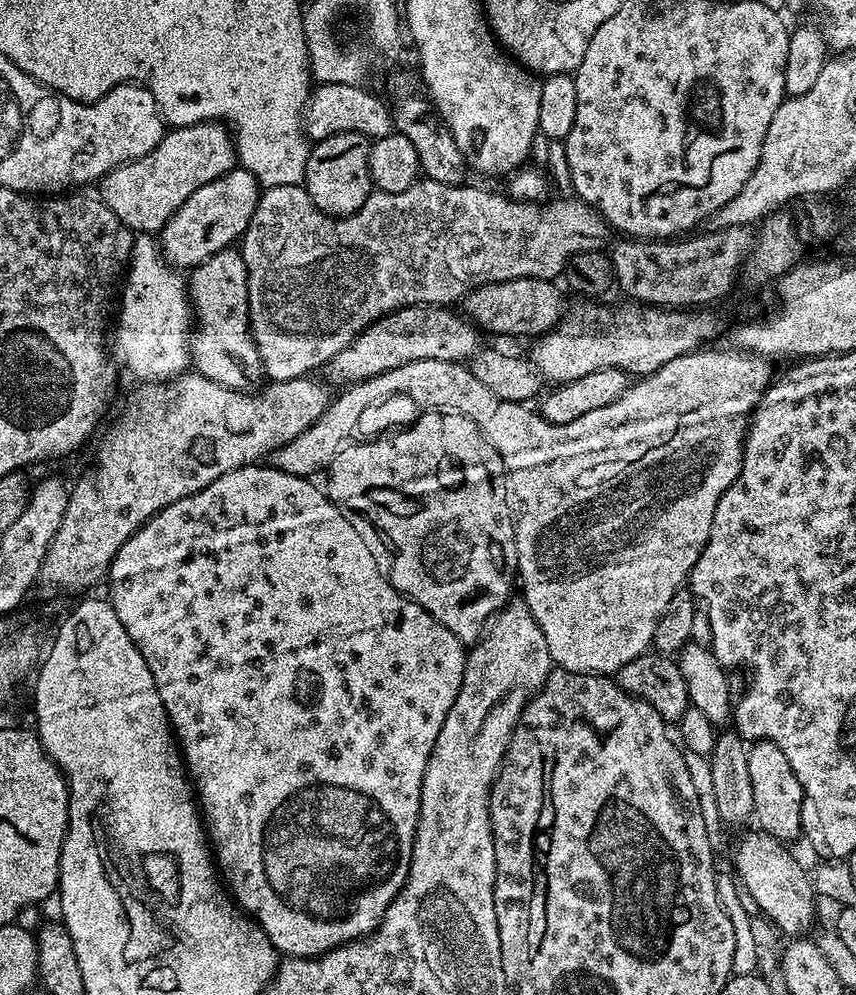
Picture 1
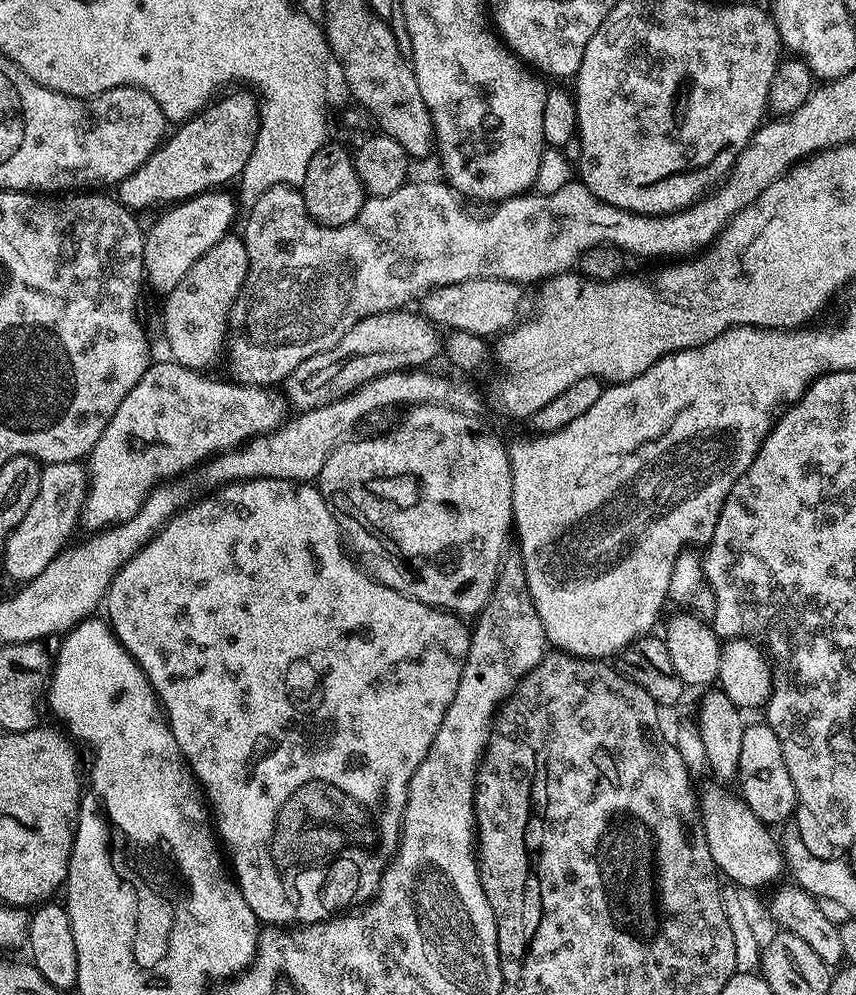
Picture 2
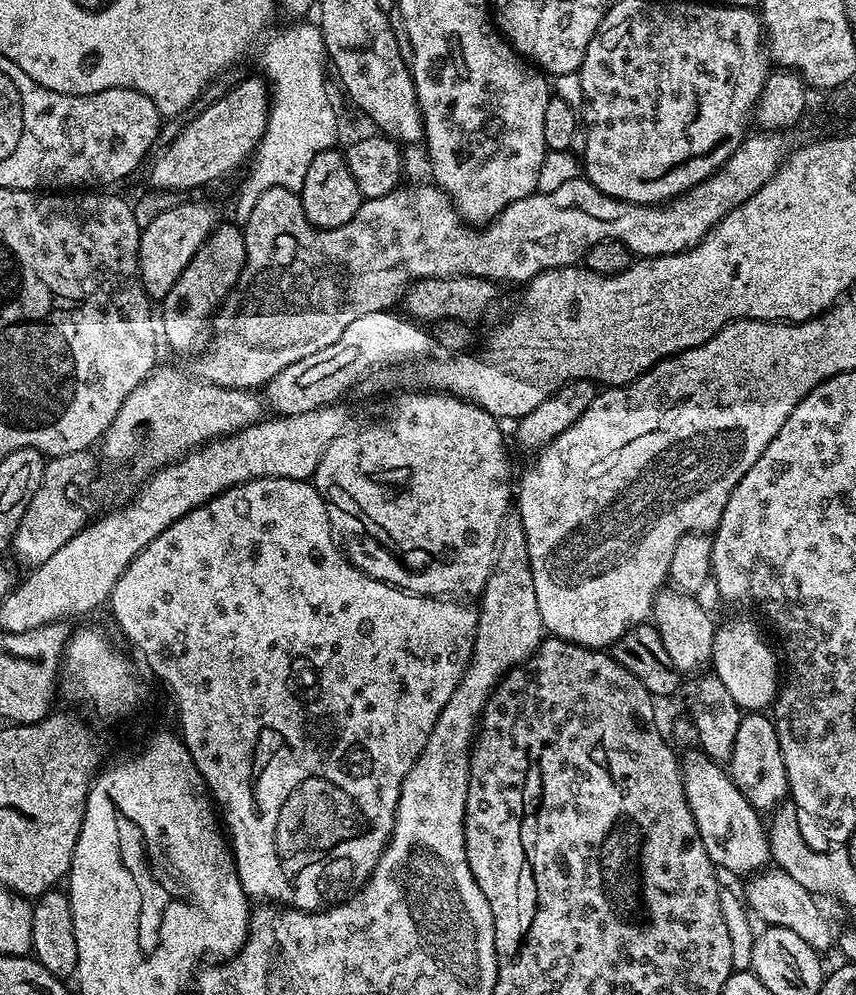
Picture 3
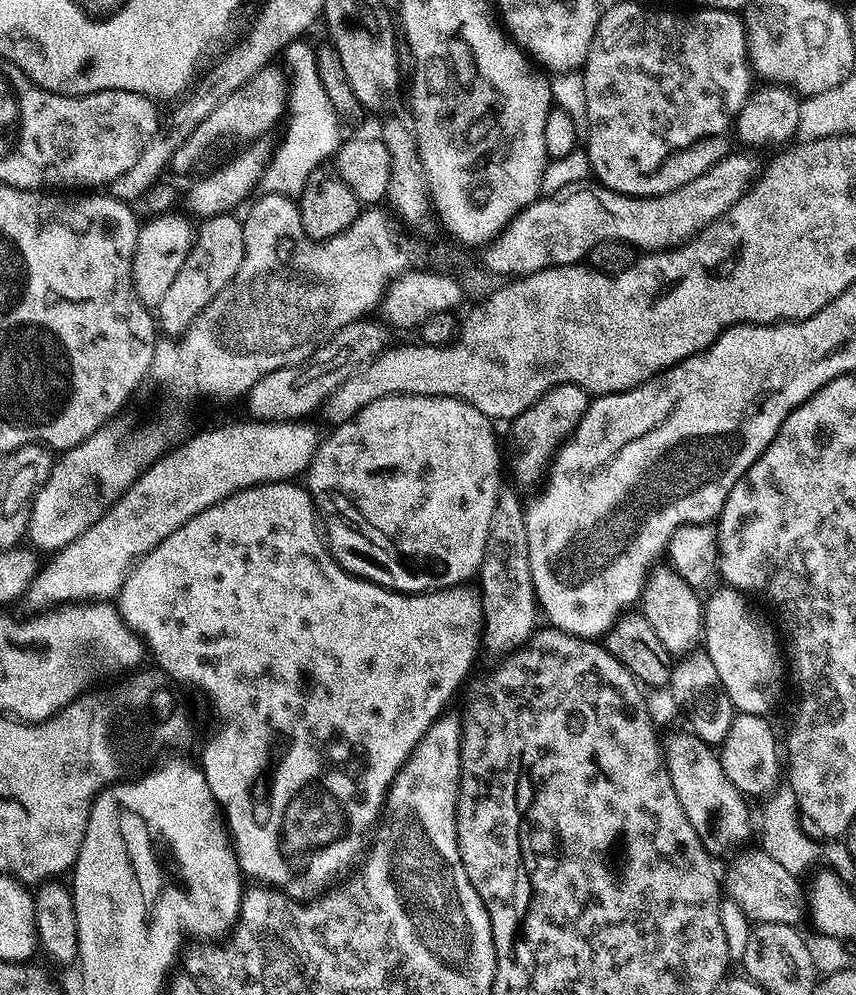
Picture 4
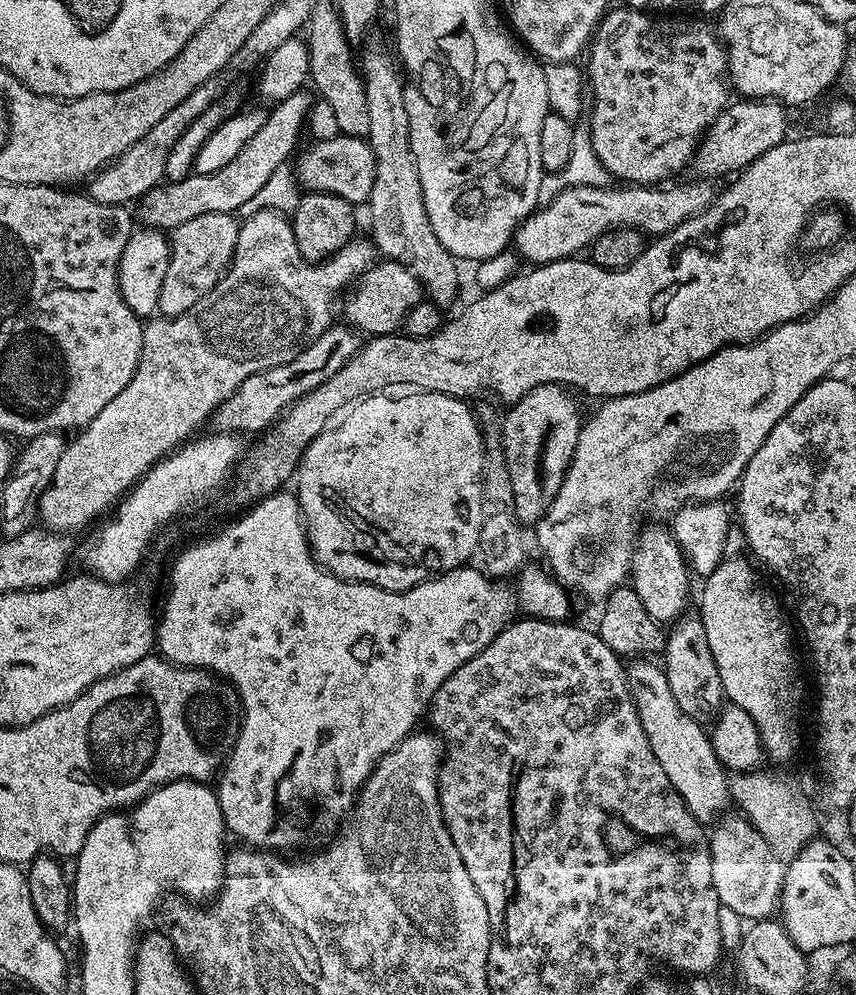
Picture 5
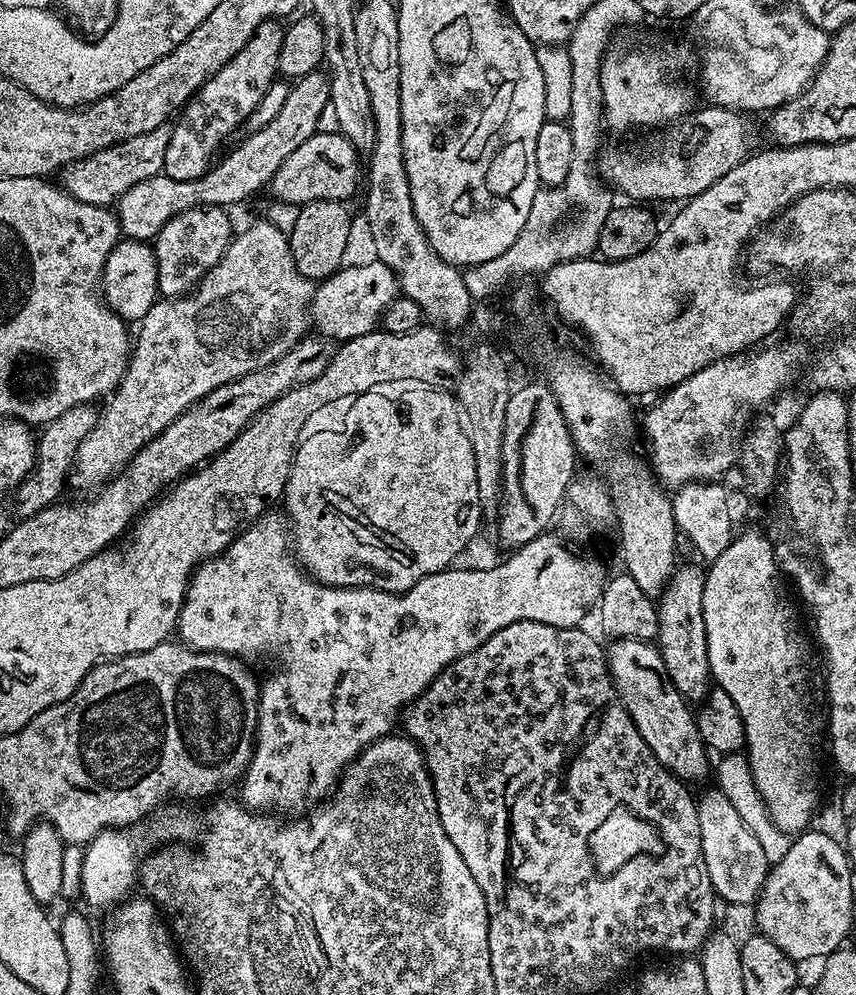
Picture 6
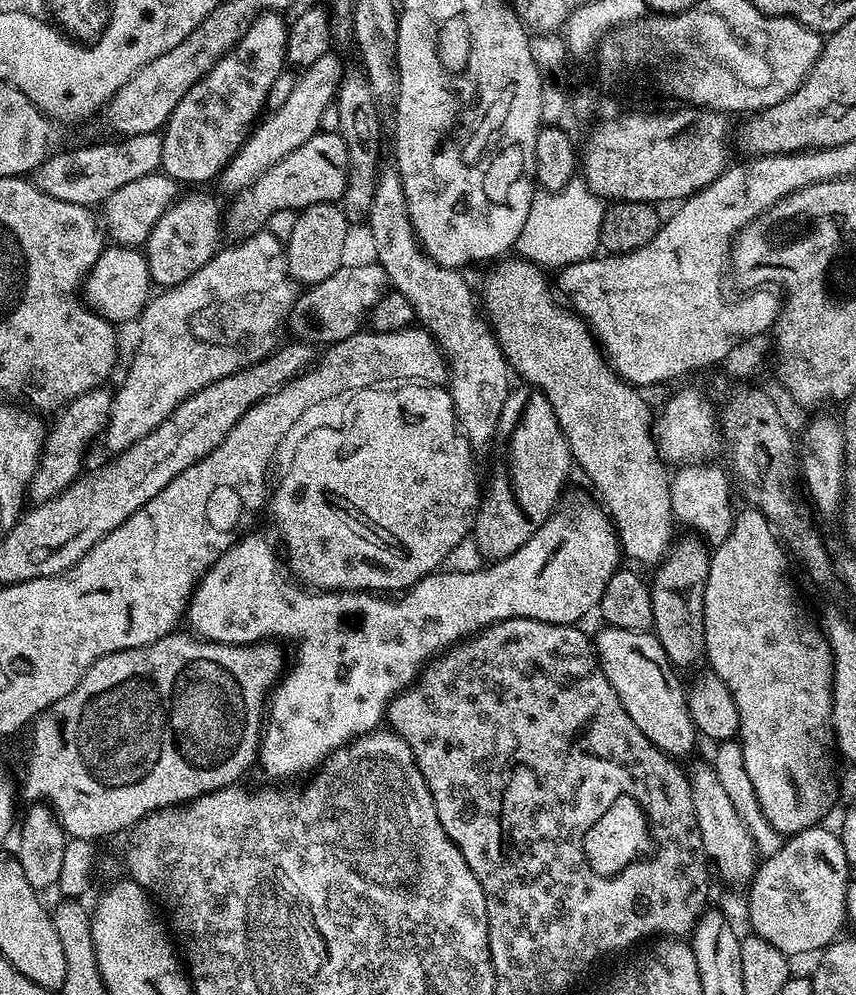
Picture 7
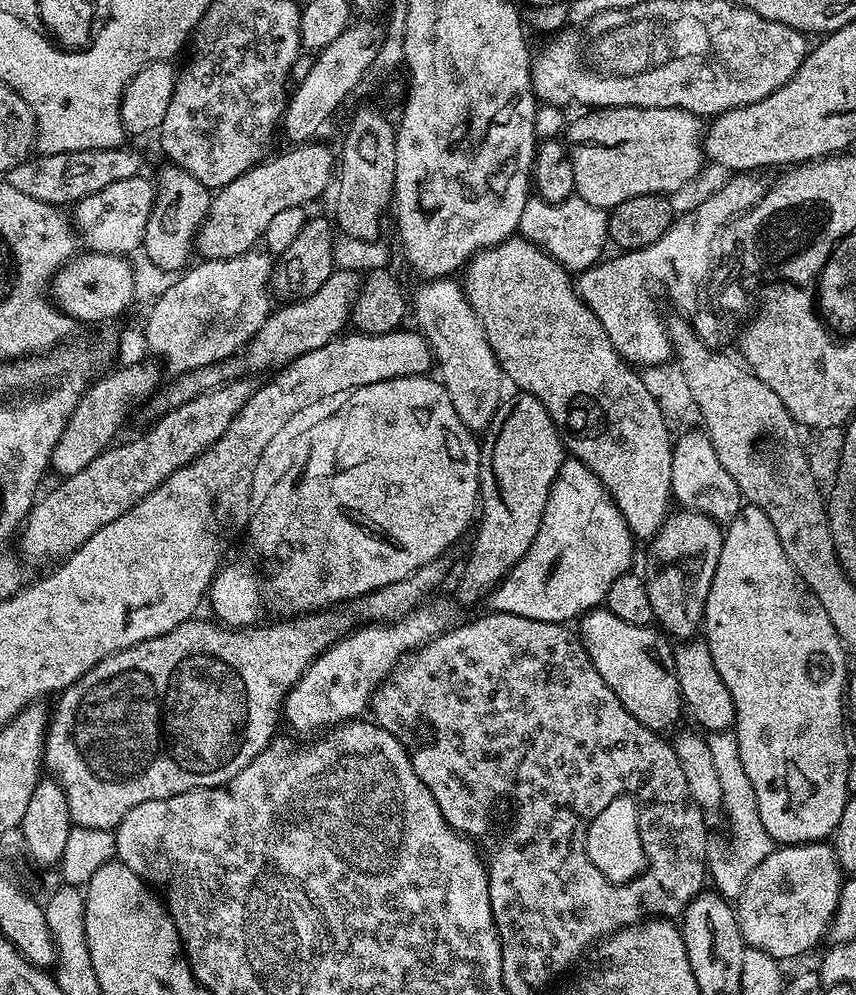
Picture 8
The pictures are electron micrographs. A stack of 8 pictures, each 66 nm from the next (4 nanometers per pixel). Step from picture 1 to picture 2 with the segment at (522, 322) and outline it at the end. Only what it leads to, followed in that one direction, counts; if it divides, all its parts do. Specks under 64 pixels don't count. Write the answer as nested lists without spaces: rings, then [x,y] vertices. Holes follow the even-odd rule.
[[[467,280],[429,292],[423,297],[422,312],[433,324],[445,329],[468,331],[470,334],[478,334],[485,338],[496,338],[521,323],[520,311],[524,308],[524,292],[525,289],[515,280]]]

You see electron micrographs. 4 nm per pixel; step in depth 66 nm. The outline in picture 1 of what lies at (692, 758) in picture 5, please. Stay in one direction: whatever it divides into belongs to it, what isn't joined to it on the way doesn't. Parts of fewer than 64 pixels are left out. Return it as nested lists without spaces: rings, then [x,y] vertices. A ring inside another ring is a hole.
[[[748,832],[737,842],[732,864],[736,867],[735,879],[747,899],[752,899],[785,932],[785,937],[800,938],[807,933],[804,931],[816,916],[813,881],[806,868],[794,860],[785,841],[774,838],[769,832]]]

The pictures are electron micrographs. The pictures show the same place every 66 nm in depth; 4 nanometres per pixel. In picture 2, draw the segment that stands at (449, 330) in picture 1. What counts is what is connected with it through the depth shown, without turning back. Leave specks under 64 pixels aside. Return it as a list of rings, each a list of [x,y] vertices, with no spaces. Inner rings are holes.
[[[397,310],[362,318],[362,322],[353,326],[350,334],[338,342],[338,346],[330,346],[330,350],[322,350],[314,354],[314,358],[306,358],[306,362],[302,362],[302,366],[282,382],[288,402],[300,412],[309,412],[311,408],[346,398],[346,394],[358,390],[376,376],[431,365],[431,360],[442,352],[441,329],[419,311],[412,311]]]

